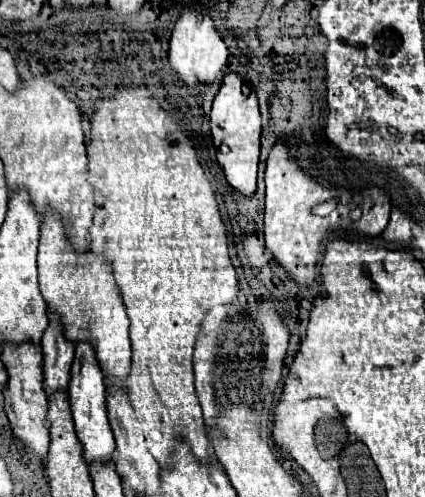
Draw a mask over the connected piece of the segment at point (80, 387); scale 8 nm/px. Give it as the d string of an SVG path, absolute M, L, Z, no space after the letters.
M79 341L75 345L75 361L71 367L71 381L69 381L69 401L71 401L77 437L81 439L83 449L85 449L85 461L87 463L91 463L95 459L109 461L115 451L115 439L113 439L109 419L107 419L103 371L99 367L97 353L93 351L93 345L89 341Z

